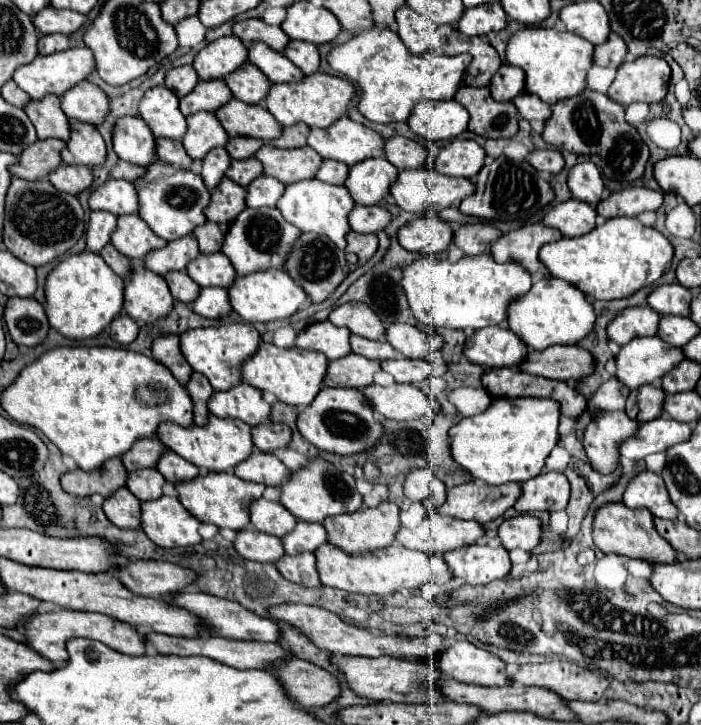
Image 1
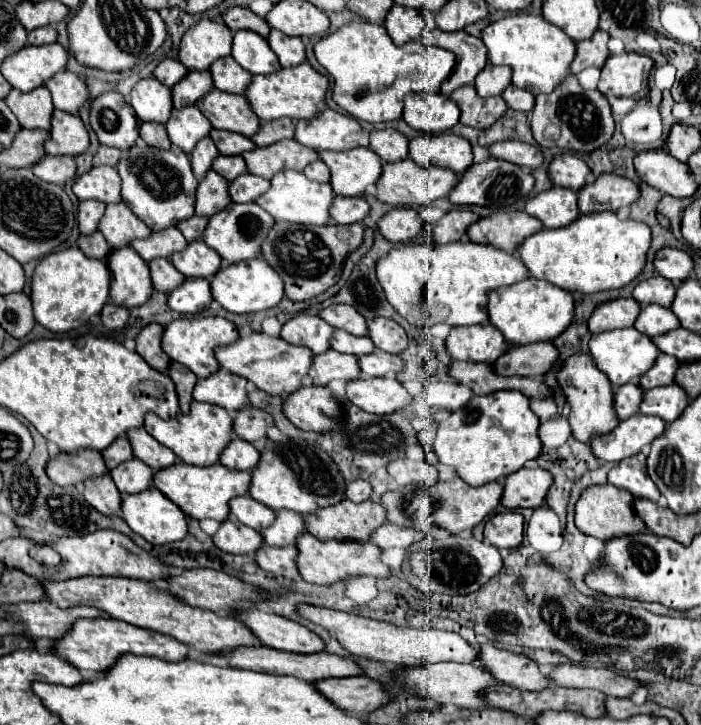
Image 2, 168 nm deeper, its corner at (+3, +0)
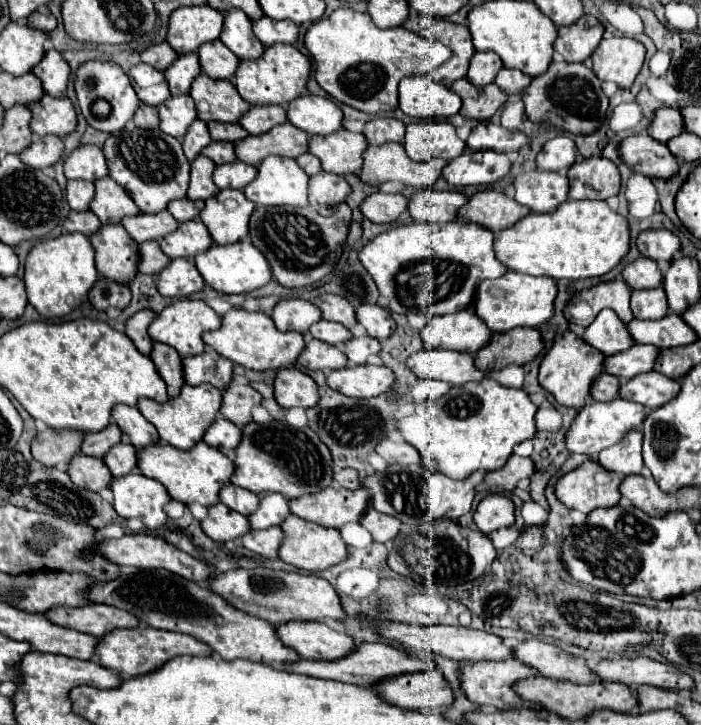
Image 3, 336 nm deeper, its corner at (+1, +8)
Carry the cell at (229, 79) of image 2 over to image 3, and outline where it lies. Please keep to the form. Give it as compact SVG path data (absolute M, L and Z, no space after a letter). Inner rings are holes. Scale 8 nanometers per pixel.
M218 39L198 47L198 57L202 71L214 79L232 79L238 67L238 57Z

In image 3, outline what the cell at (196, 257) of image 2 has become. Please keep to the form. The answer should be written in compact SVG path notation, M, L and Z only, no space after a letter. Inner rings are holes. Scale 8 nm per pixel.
M192 219L192 221L180 223L178 231L162 237L158 243L160 243L160 249L170 259L176 259L176 257L194 259L194 255L204 253L212 245L212 239L204 223L200 219Z

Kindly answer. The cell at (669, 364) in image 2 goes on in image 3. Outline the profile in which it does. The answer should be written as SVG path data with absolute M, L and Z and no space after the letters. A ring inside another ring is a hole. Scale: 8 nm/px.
M634 345L630 347L630 351L622 351L622 355L604 357L604 371L622 381L632 379L638 373L652 371L656 357L658 357L658 347Z

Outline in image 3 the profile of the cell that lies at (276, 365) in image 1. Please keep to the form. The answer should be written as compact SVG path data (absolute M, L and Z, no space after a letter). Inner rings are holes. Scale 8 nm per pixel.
M230 309L222 315L222 325L216 331L206 331L202 335L204 343L218 351L222 357L230 359L232 363L244 365L254 371L266 369L282 369L292 367L298 355L304 349L304 337L298 331L278 331L274 321L262 311L246 311L246 309Z

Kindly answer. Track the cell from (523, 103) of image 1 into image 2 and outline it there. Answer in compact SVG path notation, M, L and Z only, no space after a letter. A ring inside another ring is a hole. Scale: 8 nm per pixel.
M510 85L510 87L502 93L502 97L504 97L504 101L506 101L506 105L508 105L510 109L514 109L514 111L524 111L524 113L530 113L532 107L534 107L534 103L536 103L536 99L534 99L534 95L532 95L530 91L518 89L518 87L514 87L514 85Z

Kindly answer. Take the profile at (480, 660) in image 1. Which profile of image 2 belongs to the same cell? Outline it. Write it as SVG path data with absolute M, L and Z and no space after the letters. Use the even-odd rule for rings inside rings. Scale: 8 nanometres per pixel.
M492 643L480 645L480 663L482 667L494 675L496 681L504 685L512 685L524 691L540 691L550 685L546 675L538 671L538 665L524 655L516 655L510 651L502 651Z

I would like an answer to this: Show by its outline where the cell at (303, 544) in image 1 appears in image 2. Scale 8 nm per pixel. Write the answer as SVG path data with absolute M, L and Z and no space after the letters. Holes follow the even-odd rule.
M278 511L276 521L262 531L266 545L272 547L296 545L296 539L302 533L306 533L306 521L302 515L296 515L294 511Z

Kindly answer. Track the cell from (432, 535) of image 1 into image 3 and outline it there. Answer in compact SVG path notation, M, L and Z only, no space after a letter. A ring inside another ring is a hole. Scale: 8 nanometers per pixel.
M368 509L362 519L360 519L360 525L364 529L370 531L372 539L374 541L380 541L380 543L386 543L386 541L392 541L400 529L400 521L390 517L390 515L382 515L374 509Z

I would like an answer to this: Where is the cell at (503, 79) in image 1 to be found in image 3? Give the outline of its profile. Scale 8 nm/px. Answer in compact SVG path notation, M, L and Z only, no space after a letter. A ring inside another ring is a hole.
M476 53L470 59L470 69L466 79L476 87L484 87L496 79L496 73L502 69L502 61L494 53Z

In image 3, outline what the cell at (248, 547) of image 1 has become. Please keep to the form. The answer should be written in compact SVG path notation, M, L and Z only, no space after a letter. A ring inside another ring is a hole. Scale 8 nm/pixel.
M222 503L208 507L208 517L200 521L202 531L214 539L214 541L230 541L242 537L246 531L250 531L250 523L244 515L238 515L236 511L226 509Z

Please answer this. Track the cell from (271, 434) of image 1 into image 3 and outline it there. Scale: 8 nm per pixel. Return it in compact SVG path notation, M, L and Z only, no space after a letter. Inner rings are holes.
M232 379L222 395L222 407L220 407L220 415L224 415L224 419L232 421L238 427L244 427L246 423L252 421L252 407L260 405L262 395L252 389L250 385L242 385L236 379Z

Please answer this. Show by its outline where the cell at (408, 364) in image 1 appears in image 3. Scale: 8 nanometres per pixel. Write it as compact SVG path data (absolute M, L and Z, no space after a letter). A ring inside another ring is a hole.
M362 335L362 337L352 337L338 347L344 351L344 355L352 365L360 365L360 363L366 363L368 355L374 355L380 351L380 341L370 335Z

